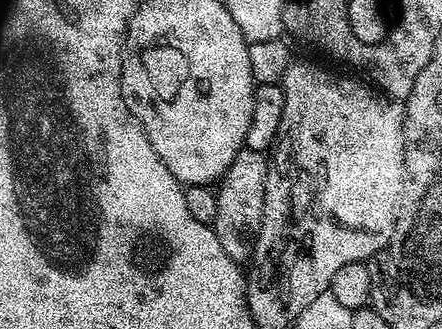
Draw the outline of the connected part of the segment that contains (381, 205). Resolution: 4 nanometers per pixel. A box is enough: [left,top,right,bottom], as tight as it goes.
[245,63,405,301]

